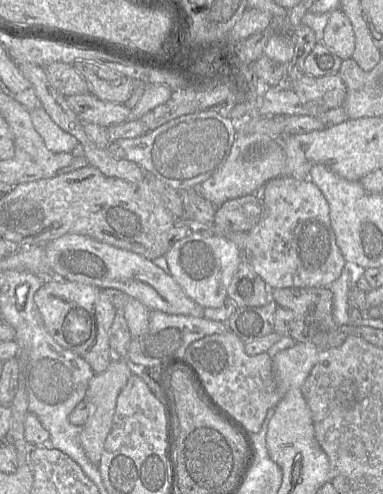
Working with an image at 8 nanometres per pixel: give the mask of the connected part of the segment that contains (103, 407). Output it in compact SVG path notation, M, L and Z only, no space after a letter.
M111 361L104 372L95 374L88 383L84 399L88 406L89 416L80 434L80 444L87 458L94 465L99 465L105 441L112 428L117 398L132 374L128 361Z

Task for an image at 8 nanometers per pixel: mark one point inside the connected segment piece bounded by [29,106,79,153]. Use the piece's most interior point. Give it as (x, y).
(56, 140)

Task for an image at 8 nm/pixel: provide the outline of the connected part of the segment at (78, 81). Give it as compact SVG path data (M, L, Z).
M54 62L45 71L52 86L65 97L88 93L86 81L72 64Z

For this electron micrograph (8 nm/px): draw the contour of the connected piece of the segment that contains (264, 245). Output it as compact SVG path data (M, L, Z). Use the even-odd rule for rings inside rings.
M290 176L273 178L260 191L260 202L261 220L248 232L243 259L253 266L270 289L326 288L340 277L347 263L336 244L329 204L320 189L309 178L304 180Z

